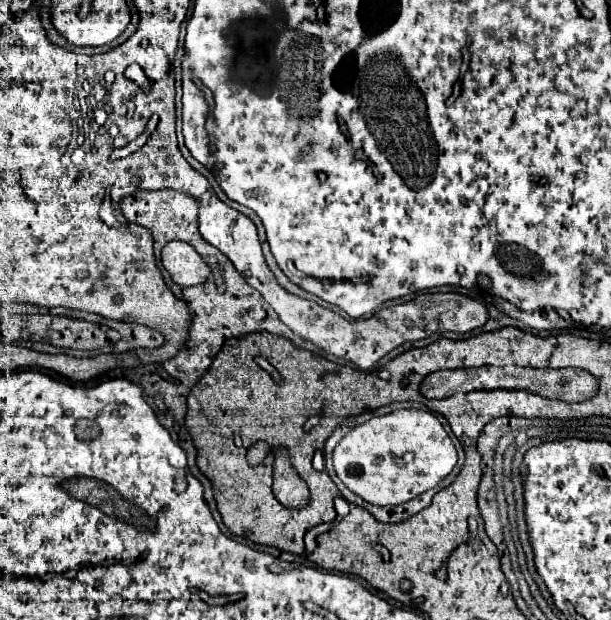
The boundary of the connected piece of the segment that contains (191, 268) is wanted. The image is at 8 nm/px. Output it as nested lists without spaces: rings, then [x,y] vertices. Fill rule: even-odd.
[[[170,241],[162,249],[162,267],[170,273],[172,281],[180,287],[192,287],[204,283],[212,269],[204,263],[204,259],[184,241]]]

